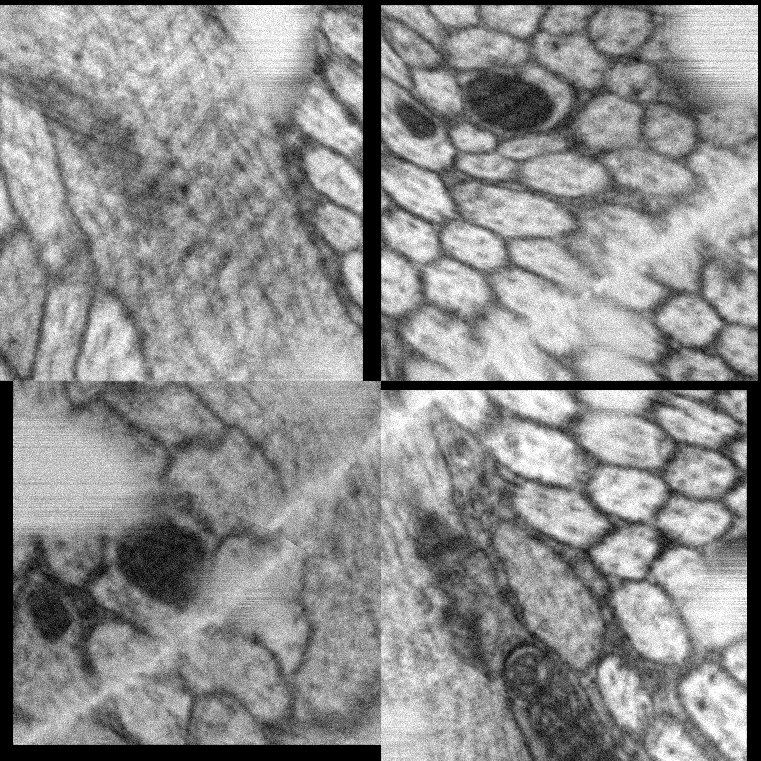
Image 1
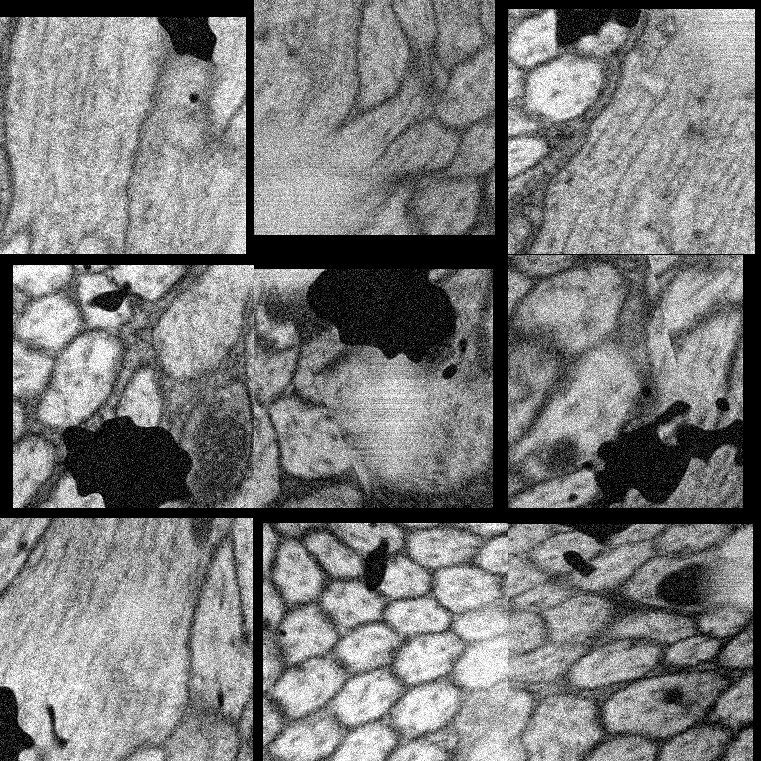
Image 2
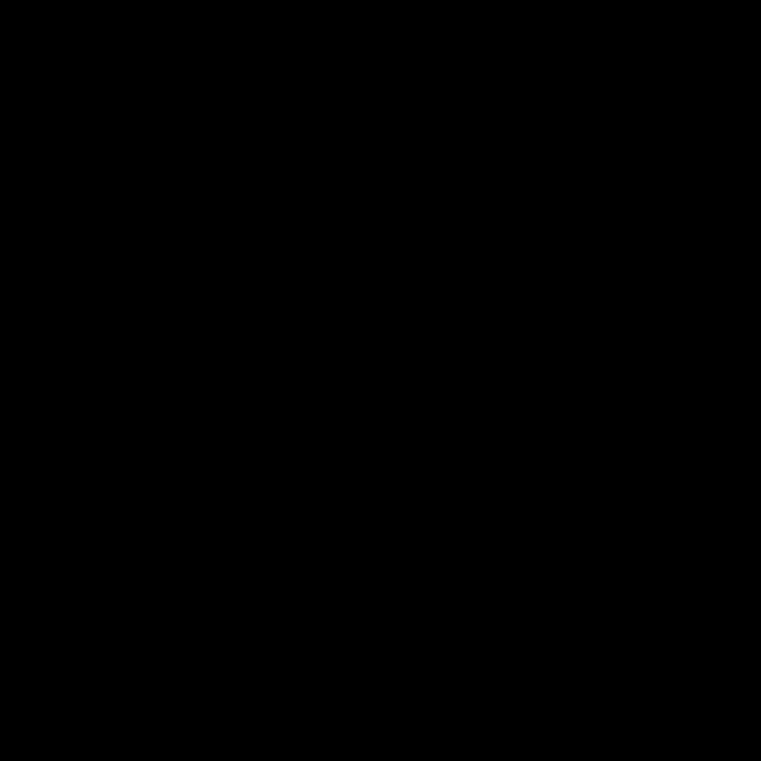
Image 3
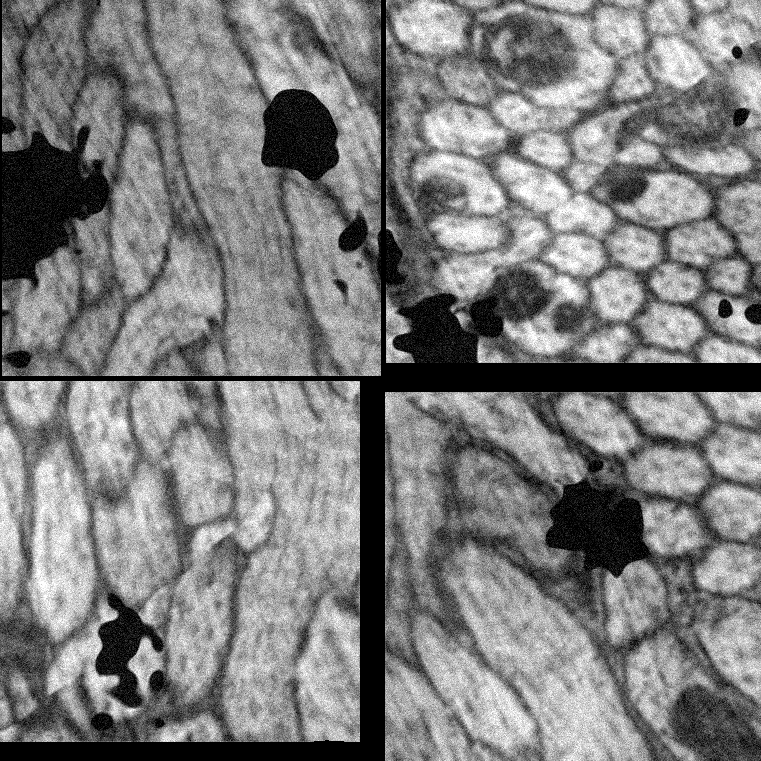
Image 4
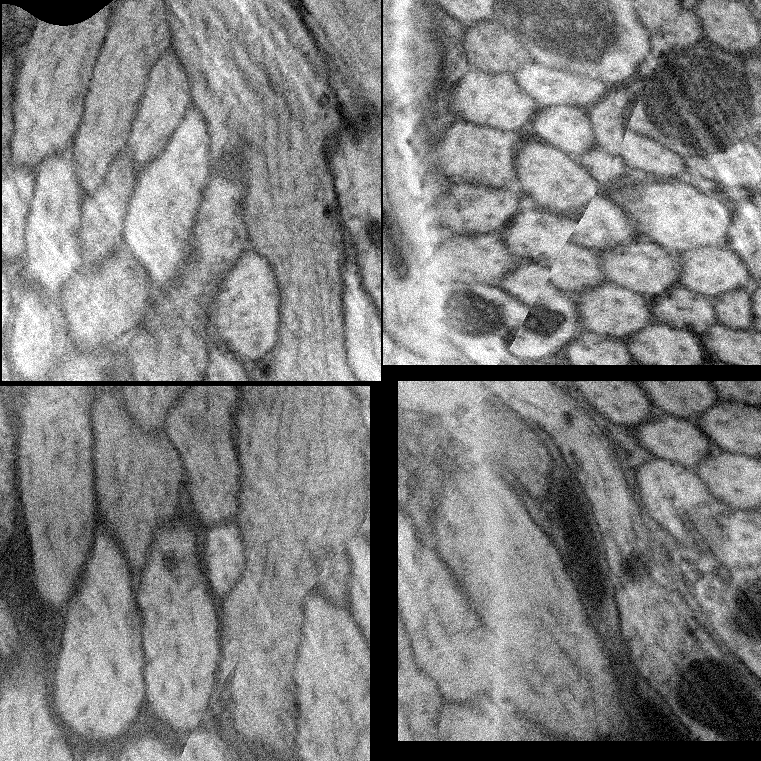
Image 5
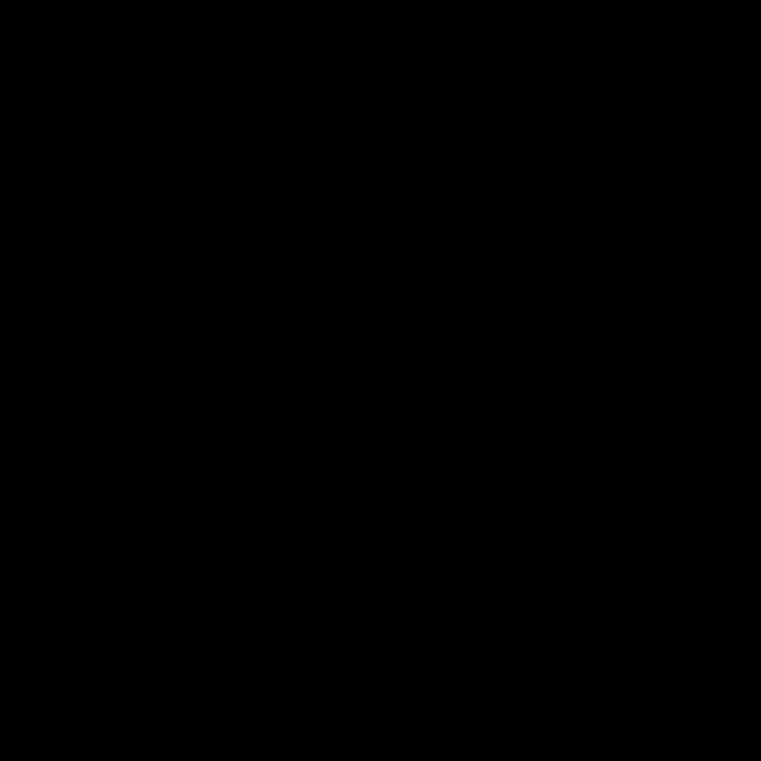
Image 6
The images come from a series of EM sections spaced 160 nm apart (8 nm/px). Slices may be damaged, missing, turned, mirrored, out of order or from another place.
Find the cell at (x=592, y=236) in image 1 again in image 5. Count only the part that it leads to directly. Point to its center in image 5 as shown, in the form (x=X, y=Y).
(x=760, y=230)

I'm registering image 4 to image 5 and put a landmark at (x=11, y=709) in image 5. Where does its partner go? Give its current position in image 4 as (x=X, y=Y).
(x=4, y=707)

